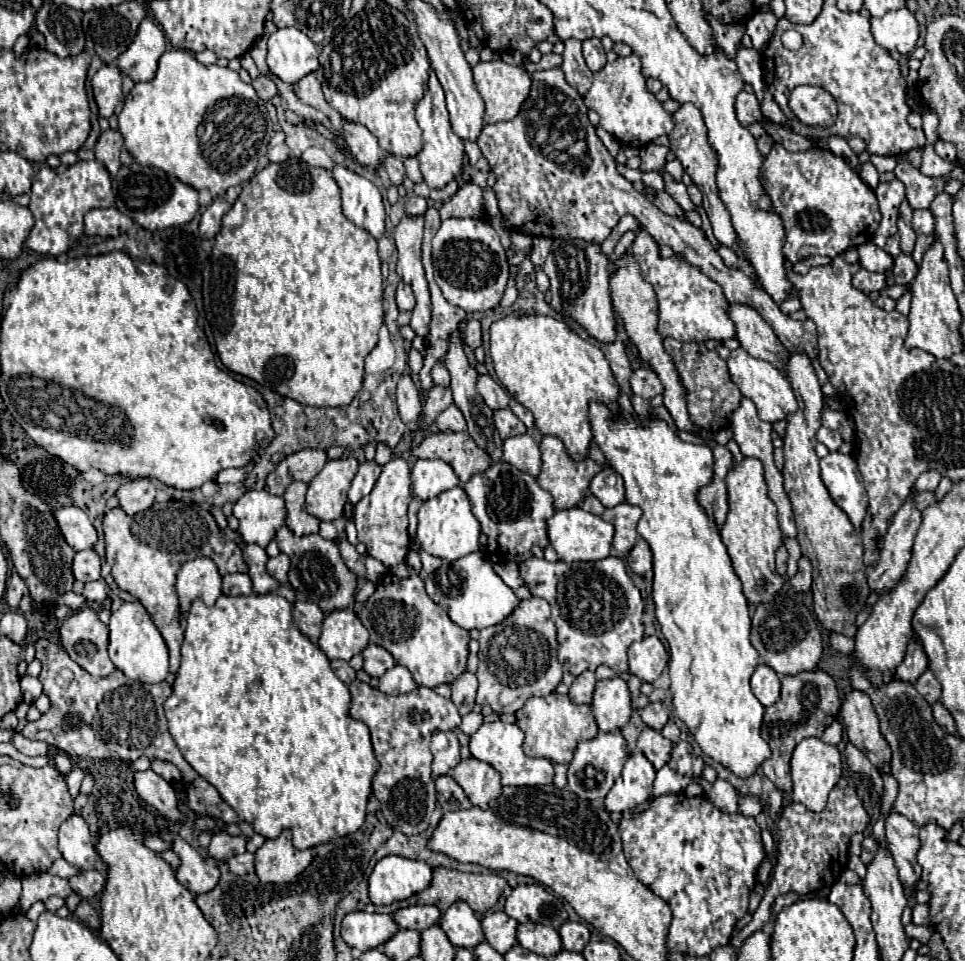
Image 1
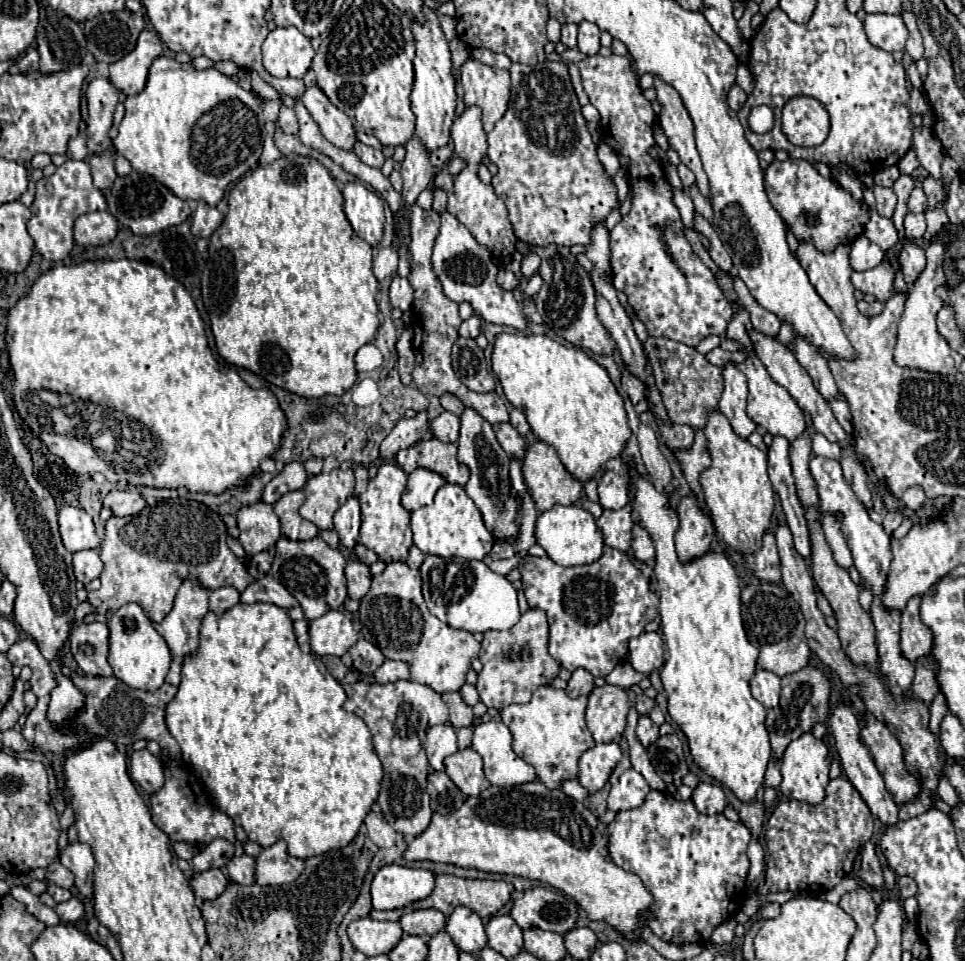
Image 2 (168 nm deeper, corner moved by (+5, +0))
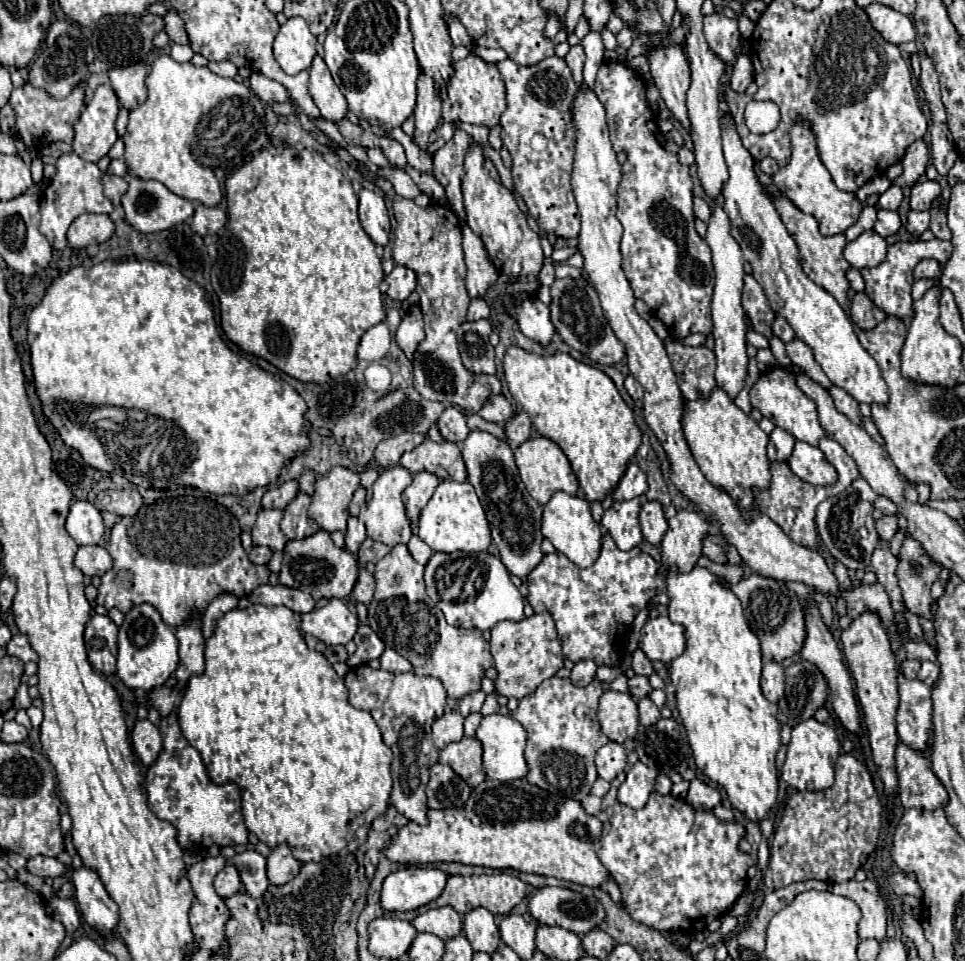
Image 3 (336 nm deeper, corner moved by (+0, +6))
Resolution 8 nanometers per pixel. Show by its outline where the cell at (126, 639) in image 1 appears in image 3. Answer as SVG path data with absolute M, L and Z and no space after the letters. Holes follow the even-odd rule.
M136 605L124 615L118 633L118 677L134 691L148 691L160 687L178 667L178 639L162 621L160 613L148 605Z

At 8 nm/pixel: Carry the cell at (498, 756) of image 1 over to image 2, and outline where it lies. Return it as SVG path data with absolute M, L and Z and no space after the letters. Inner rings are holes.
M489 721L475 727L473 745L483 759L483 771L491 785L513 787L533 781L533 767L511 749L511 731L501 721Z

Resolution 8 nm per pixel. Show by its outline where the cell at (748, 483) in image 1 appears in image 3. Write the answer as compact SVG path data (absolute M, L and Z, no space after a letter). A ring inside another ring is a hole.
M720 387L708 399L690 401L684 407L684 435L704 477L720 491L726 491L740 511L758 509L754 507L754 487L770 487L770 461L766 459L768 435Z

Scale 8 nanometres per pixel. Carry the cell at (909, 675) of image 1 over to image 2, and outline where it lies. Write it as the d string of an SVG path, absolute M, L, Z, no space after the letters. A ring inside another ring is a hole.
M915 595L907 601L901 617L901 649L909 661L925 657L933 647L933 631L919 617L921 595Z

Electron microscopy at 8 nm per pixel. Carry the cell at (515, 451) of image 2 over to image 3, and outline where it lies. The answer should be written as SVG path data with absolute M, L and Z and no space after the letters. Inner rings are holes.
M492 395L492 397L486 401L486 405L478 411L478 415L484 417L486 421L494 421L494 423L498 423L498 425L508 423L508 421L514 417L512 405L506 401L504 395Z

